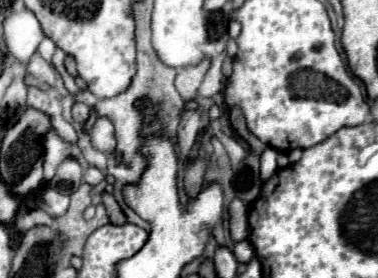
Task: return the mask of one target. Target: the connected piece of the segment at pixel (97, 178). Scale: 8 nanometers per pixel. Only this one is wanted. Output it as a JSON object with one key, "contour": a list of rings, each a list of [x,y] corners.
{"contour":[[[89,167],[89,169],[85,171],[85,175],[83,175],[83,181],[85,181],[87,185],[91,185],[91,187],[99,185],[103,179],[105,179],[105,173],[99,171],[99,169],[95,169],[95,167]]]}

